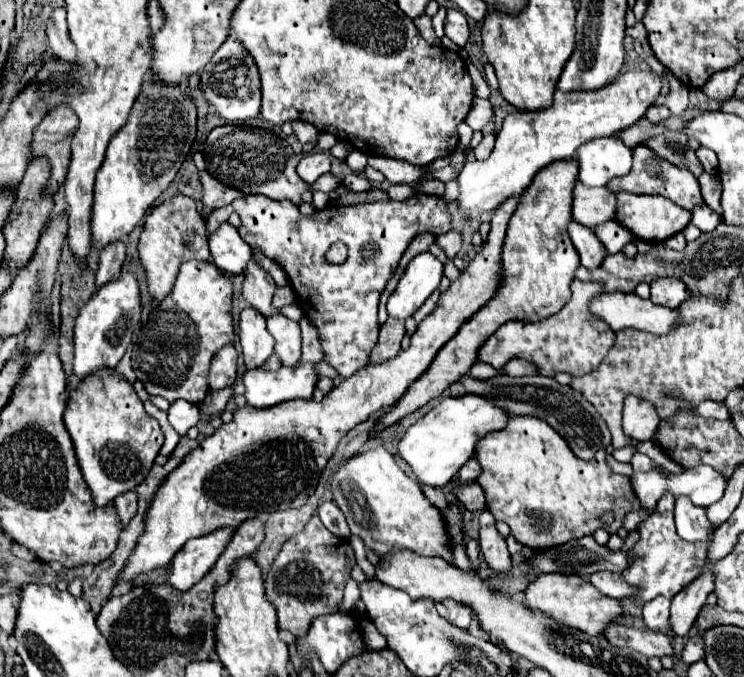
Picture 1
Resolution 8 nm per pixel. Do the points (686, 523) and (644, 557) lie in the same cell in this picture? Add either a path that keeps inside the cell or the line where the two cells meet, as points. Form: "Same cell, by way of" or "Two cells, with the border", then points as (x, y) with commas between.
Two cells, with the border (675, 498), (674, 521), (677, 534), (681, 536), (683, 540), (686, 540), (688, 543), (709, 542)

